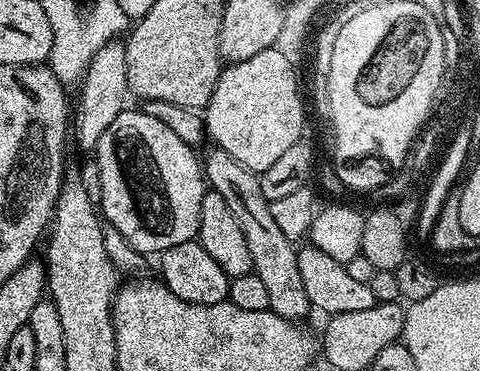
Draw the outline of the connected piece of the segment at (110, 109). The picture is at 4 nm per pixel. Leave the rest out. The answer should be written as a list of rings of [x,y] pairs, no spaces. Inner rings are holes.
[[[112,42],[101,46],[93,54],[93,62],[87,67],[87,73],[78,85],[79,109],[73,112],[73,140],[79,143],[83,154],[96,151],[101,142],[101,134],[109,130],[111,123],[128,107],[129,66],[125,62],[125,47],[122,43]]]

